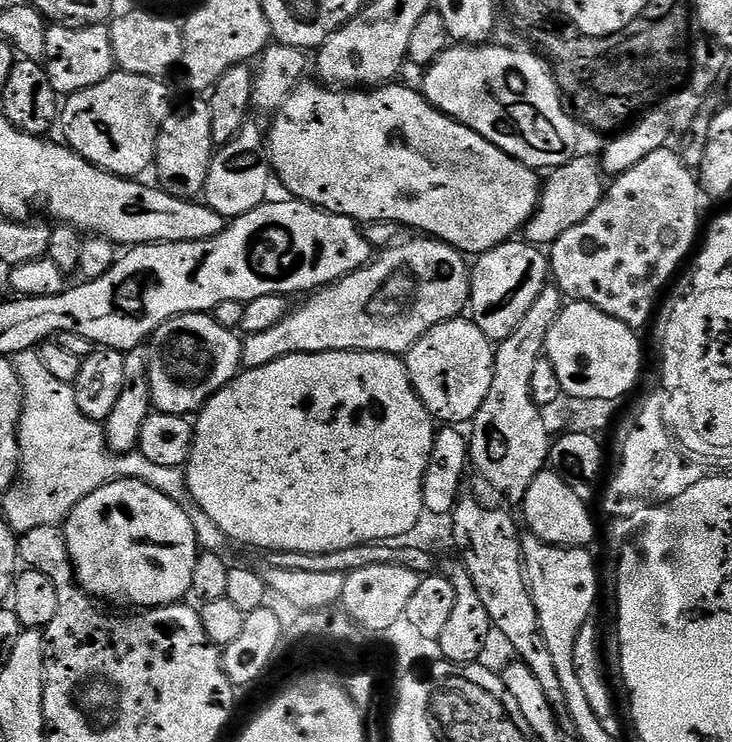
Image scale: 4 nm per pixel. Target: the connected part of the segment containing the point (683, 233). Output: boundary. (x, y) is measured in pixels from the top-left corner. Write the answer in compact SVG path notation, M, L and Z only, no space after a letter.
M668 146L660 148L652 154L648 154L630 170L626 170L625 173L615 177L607 185L603 198L598 202L598 206L594 206L592 213L582 222L578 222L578 226L570 226L570 230L566 230L566 234L562 234L562 238L558 238L550 245L551 279L554 281L555 287L563 292L569 301L585 301L637 330L643 329L642 326L651 318L656 298L663 288L671 282L672 275L680 268L680 263L688 255L688 259L693 255L694 249L697 247L696 235L700 232L700 196L702 197L700 181L697 173L685 164L683 155L679 151L671 152L671 150L672 148Z

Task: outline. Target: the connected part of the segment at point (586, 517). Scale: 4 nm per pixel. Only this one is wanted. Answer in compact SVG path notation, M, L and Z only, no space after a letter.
M542 471L538 474L538 478L534 478L534 482L530 482L530 490L526 490L522 501L525 520L523 523L526 528L528 523L527 531L531 535L547 544L562 548L588 548L596 536L592 512L588 509L587 502L571 488L573 485L559 471L556 472Z

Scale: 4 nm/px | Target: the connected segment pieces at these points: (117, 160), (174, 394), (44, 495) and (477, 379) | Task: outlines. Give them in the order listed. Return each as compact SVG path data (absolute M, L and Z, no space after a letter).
M116 70L98 86L72 93L63 101L58 117L58 128L64 131L63 143L110 174L143 177L143 172L153 167L156 140L174 108L164 83L154 76Z
M191 312L171 316L150 337L152 407L166 414L191 417L207 400L236 379L241 371L242 340L233 329L222 326L215 315Z
M39 351L19 352L14 363L24 387L24 412L20 415L18 430L20 474L2 496L2 510L13 532L23 534L36 526L63 525L86 494L94 494L94 490L112 480L141 480L184 507L190 522L194 522L196 541L203 551L223 553L224 547L229 547L230 541L223 530L188 492L184 468L157 466L138 450L123 454L112 451L103 423L86 418L86 414L78 410L75 387L54 378Z
M457 318L442 322L434 326L434 330L427 332L408 351L406 363L410 382L418 398L422 398L428 413L445 425L464 426L476 417L482 402L486 402L486 394L490 394L490 382L494 382L495 357L493 341L488 340L486 334L482 334L482 330L478 330L476 323L470 318Z

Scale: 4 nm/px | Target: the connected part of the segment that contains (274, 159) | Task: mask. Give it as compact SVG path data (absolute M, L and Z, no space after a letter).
M302 82L292 95L284 101L283 108L275 113L276 121L266 132L266 152L270 157L272 170L277 181L284 183L284 188L289 197L297 200L304 200L307 204L315 204L317 208L323 208L325 212L333 212L339 216L349 216L357 222L390 222L391 224L402 224L409 230L415 230L428 238L443 240L444 243L456 248L465 254L479 254L489 252L500 244L513 239L528 223L530 217L536 213L540 205L540 190L542 180L537 169L528 168L522 162L510 158L494 142L482 138L470 126L458 122L447 112L438 110L425 98L423 91L407 88L401 82L389 82L379 86L369 87L367 90L337 90L332 86L325 86L323 83L308 84Z

